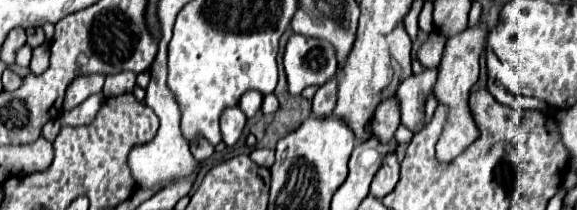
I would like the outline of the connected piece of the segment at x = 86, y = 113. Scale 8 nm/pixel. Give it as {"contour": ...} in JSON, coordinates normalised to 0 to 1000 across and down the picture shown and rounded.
{"contour":[[[177,448],[156,457],[156,467],[153,467],[149,486],[142,486],[135,514],[128,514],[128,524],[121,524],[121,533],[111,533],[111,543],[104,552],[104,590],[107,590],[107,600],[146,600],[146,590],[153,590],[153,581],[166,552],[177,476],[180,476]]]}

